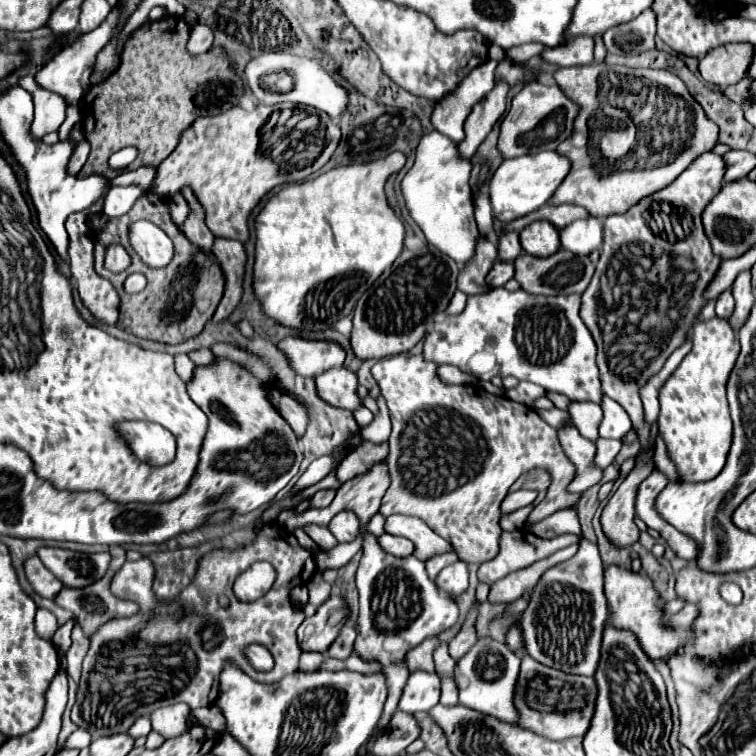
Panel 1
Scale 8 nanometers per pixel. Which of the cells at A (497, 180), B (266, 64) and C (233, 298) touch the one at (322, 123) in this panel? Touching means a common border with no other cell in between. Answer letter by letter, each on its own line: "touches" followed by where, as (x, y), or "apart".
A: apart
B: touches (318, 109)
C: touches (229, 238)

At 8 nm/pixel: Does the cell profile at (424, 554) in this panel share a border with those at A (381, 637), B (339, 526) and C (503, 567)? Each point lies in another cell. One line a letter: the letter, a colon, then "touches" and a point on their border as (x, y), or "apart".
A: touches (418, 559)
B: apart
C: apart

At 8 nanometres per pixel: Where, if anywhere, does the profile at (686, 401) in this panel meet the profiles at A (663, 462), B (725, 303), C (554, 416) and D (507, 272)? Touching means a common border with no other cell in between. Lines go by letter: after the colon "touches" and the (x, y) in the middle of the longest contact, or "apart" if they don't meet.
A: touches (668, 456)
B: touches (722, 317)
C: apart
D: apart

